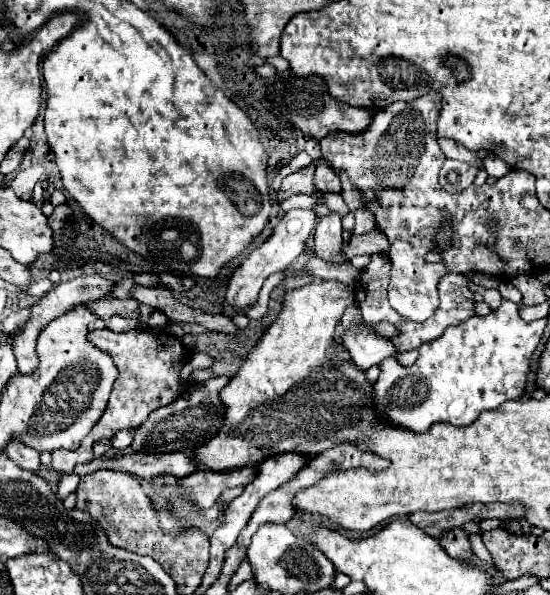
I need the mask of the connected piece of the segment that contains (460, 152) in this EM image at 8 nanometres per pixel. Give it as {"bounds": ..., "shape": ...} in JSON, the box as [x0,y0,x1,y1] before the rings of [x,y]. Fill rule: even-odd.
{"bounds":[439,139,481,167],"shape":[[[439,139],[439,147],[443,151],[445,157],[451,157],[451,159],[459,159],[459,161],[467,161],[467,163],[473,163],[477,167],[481,167],[481,161],[477,161],[475,153],[473,151],[467,151],[461,143],[457,141],[449,141],[449,139]]]}

